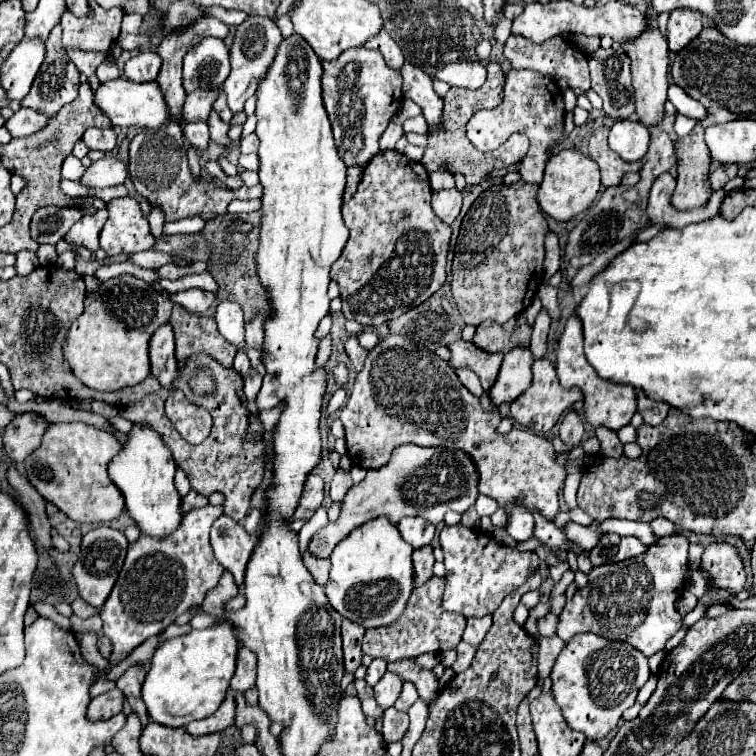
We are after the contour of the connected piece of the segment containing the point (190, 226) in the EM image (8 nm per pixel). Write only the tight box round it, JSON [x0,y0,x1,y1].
[164,217,206,235]

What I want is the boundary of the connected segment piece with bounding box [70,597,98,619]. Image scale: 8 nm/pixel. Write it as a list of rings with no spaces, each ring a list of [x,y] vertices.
[[[76,597],[76,599],[70,603],[70,607],[72,607],[74,615],[78,615],[78,617],[82,617],[82,619],[88,619],[88,617],[92,617],[92,615],[96,615],[96,613],[98,613],[98,609],[96,609],[96,607],[92,609],[92,605],[84,603],[80,597]]]

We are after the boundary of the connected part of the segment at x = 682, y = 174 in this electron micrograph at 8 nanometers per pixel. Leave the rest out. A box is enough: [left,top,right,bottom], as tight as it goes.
[672,123,712,209]

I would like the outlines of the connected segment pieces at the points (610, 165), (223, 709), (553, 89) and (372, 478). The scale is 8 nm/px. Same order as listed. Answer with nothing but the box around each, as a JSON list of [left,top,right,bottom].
[[590,127,642,187],[186,691,236,737],[466,69,566,183],[308,445,478,557]]

